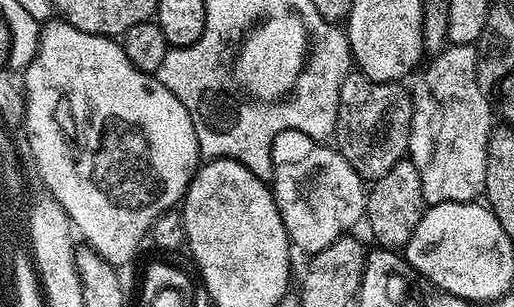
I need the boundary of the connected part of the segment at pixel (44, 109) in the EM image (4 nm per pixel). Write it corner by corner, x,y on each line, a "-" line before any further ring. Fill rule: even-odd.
48,21
43,24
40,31
40,44
36,47
36,56
28,63
24,71
24,131
28,134
28,147
32,150
32,159
36,162
36,171
40,174
42,182
48,186
47,194
62,205
62,209
68,214
68,221
73,228
84,238
83,242
92,248
106,262
113,267
123,268
123,263
128,263
136,255
140,242
149,238
152,222
162,212
175,208
188,191
190,181
196,175
202,163
202,156
198,149
198,137
194,133
194,121
190,121
190,113
186,113
186,105
174,97
166,85
152,73
144,79
140,77
140,71
126,57
123,46
115,38
106,35
86,33
82,29
74,29
74,25
63,21
-
122,111
126,119
136,119
138,115
150,113
150,123
168,123
168,159
164,159
162,145
160,155
154,153
154,165
156,171
166,179
168,177
168,197
158,197
154,203
146,203
134,213
118,213
112,205
108,205
102,199
96,199
94,189
90,185
90,167
88,167
88,149
94,137
100,131
100,125
104,123
104,117
114,115

